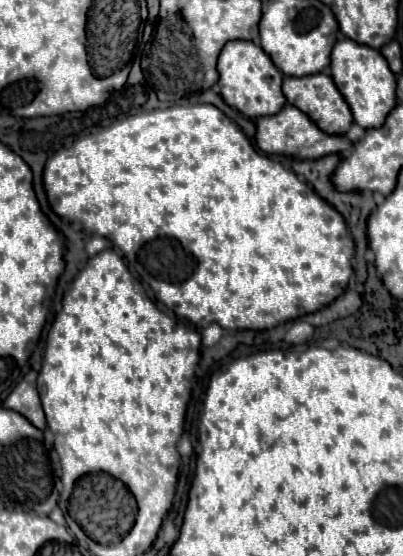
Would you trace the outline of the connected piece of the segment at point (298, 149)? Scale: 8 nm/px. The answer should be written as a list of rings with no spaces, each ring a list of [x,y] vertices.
[[[290,104],[284,106],[274,116],[258,118],[256,142],[268,154],[290,154],[290,156],[296,156],[296,158],[314,158],[316,146],[318,146],[318,154],[338,154],[338,152],[348,150],[348,146],[352,146],[352,142],[348,140],[348,136],[322,132],[316,126],[316,122],[312,122],[302,110],[298,110],[296,106],[290,106]]]

